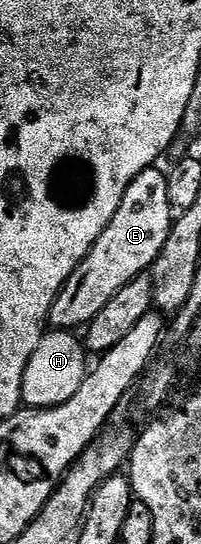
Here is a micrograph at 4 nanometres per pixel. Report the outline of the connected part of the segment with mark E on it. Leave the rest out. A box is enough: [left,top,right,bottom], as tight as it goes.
[48,166,173,328]

